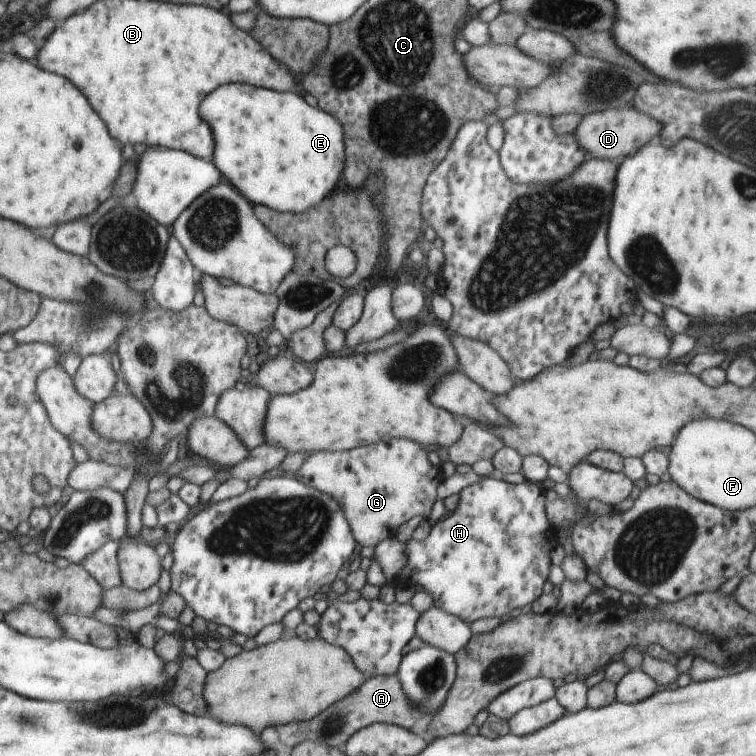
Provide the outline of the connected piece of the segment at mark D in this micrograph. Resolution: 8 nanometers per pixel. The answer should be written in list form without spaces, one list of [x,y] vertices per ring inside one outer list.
[[[632,102],[628,106],[585,114],[581,117],[580,124],[576,126],[574,133],[578,146],[586,150],[588,157],[619,163],[629,154],[638,152],[651,139],[657,138],[660,130],[662,130],[662,124],[658,120],[638,112]]]

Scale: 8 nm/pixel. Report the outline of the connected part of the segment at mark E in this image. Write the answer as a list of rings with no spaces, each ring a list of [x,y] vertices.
[[[246,83],[230,84],[214,90],[210,98],[202,102],[198,114],[212,127],[214,166],[220,170],[224,180],[253,205],[296,214],[318,206],[336,190],[346,164],[344,128],[332,114],[310,106],[301,91],[280,92]]]

